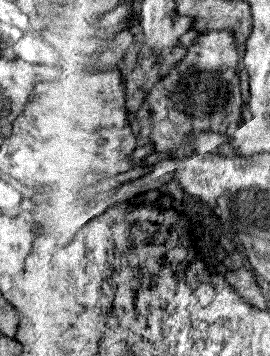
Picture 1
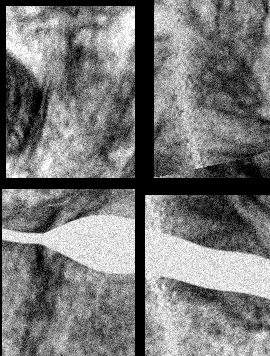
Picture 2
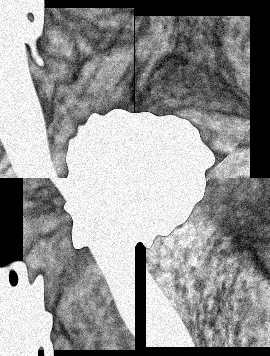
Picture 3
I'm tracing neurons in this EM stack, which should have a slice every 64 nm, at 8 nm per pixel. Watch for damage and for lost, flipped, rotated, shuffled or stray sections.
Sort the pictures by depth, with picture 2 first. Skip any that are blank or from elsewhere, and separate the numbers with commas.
2, 3, 1

